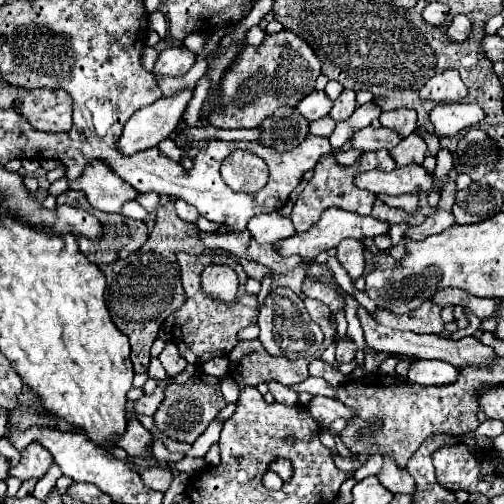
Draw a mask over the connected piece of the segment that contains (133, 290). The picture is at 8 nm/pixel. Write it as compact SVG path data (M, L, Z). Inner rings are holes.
M167 201L157 209L155 227L151 229L149 241L135 255L99 267L107 279L105 301L111 319L131 341L131 361L135 373L147 371L151 359L149 349L157 339L159 329L163 327L165 319L185 303L185 291L179 279L175 253L211 253L211 249L207 249L199 239L199 233L201 231L197 225L183 221L175 213L173 201Z

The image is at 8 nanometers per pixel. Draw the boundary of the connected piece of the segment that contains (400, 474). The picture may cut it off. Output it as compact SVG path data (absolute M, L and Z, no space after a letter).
M385 457L385 465L377 475L379 481L395 495L415 495L415 481L405 469L399 469L391 459Z

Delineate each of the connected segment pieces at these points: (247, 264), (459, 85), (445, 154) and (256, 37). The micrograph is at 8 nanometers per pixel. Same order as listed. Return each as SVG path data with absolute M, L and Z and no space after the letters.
M243 261L243 267L245 267L245 273L247 273L249 277L253 277L253 279L261 279L263 275L269 273L267 267L263 267L263 265L259 265L259 263L251 263L251 261Z
M455 69L437 73L419 91L421 99L429 99L429 101L435 101L435 103L461 101L465 95L467 95L467 87L463 85L459 71L455 71Z
M440 149L436 155L437 166L433 172L433 175L440 179L448 179L449 172L453 168L453 157L451 152L446 149Z
M259 25L253 26L247 32L245 38L246 45L259 46L261 41L265 39L265 31L259 27Z

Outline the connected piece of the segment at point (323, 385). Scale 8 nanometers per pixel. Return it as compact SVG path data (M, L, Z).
M310 376L304 382L292 385L289 388L295 391L296 393L306 391L313 395L318 394L331 398L335 397L337 390L337 387L333 387L322 377L313 377L313 376Z

